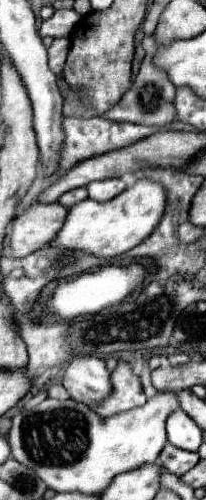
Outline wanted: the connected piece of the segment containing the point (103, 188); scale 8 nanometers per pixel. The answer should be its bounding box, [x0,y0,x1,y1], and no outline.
[86,178,126,202]

